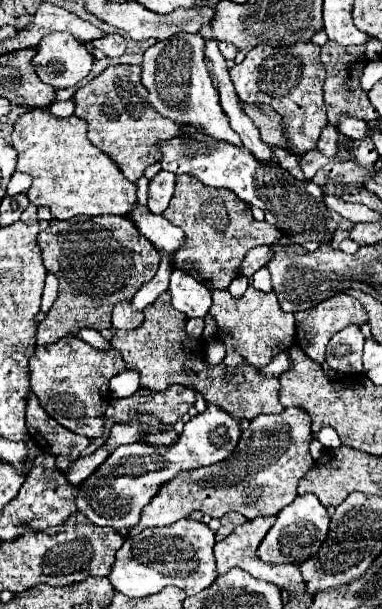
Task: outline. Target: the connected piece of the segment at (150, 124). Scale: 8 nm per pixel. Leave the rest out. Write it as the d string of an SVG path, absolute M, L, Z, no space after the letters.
M137 65L107 67L73 95L73 115L87 121L89 141L109 155L129 181L137 181L151 163L157 163L161 153L153 147L159 139L171 139L181 133L179 123L157 115L157 111L151 111L151 107L145 103L145 87L141 87L139 71L141 69Z

